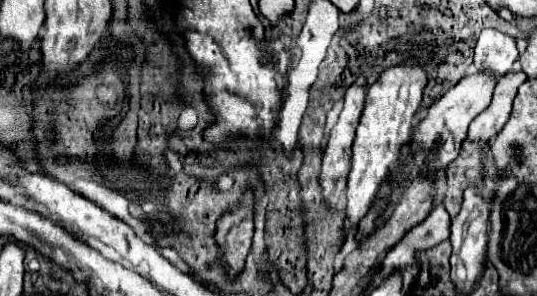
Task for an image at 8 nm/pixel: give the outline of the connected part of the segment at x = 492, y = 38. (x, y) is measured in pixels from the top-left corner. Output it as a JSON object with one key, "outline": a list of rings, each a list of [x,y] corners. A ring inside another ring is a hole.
{"outline":[[[488,28],[482,30],[474,48],[474,68],[486,70],[490,68],[496,76],[502,76],[512,70],[512,64],[518,58],[516,38],[506,36],[500,30]]]}

